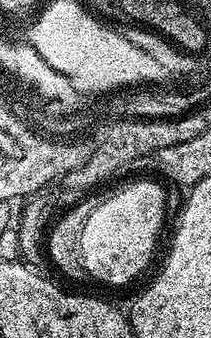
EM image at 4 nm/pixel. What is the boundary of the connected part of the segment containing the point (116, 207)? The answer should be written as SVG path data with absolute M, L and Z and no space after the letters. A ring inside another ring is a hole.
M135 180L112 196L104 195L97 210L85 218L85 230L81 230L84 273L103 284L112 284L115 288L137 279L146 270L155 252L166 208L167 196L155 180Z

